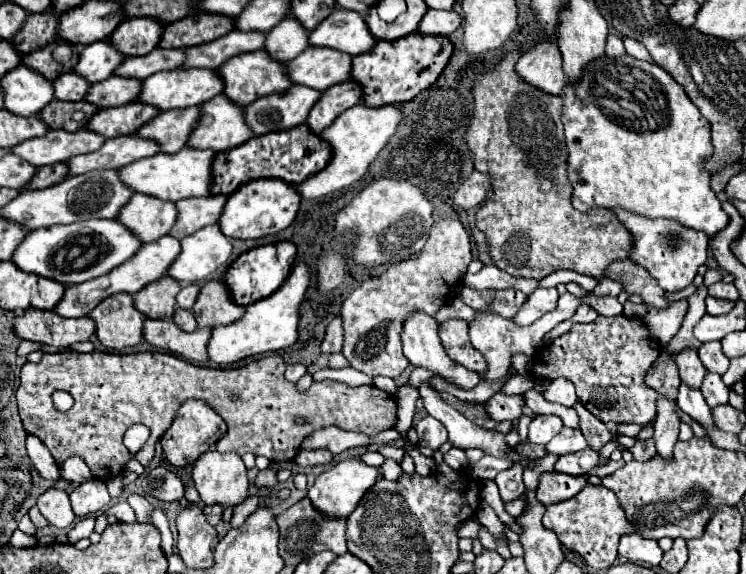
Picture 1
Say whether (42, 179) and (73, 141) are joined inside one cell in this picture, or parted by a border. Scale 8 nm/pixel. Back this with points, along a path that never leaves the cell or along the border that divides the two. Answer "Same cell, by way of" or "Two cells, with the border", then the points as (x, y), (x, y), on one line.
Two cells, with the border (38, 168), (41, 168), (42, 166), (57, 164), (58, 162), (68, 163)

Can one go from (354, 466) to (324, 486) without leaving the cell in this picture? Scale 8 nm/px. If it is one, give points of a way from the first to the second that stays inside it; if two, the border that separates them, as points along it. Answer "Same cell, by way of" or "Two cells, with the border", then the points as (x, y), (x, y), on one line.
Same cell, by way of (332, 482)

